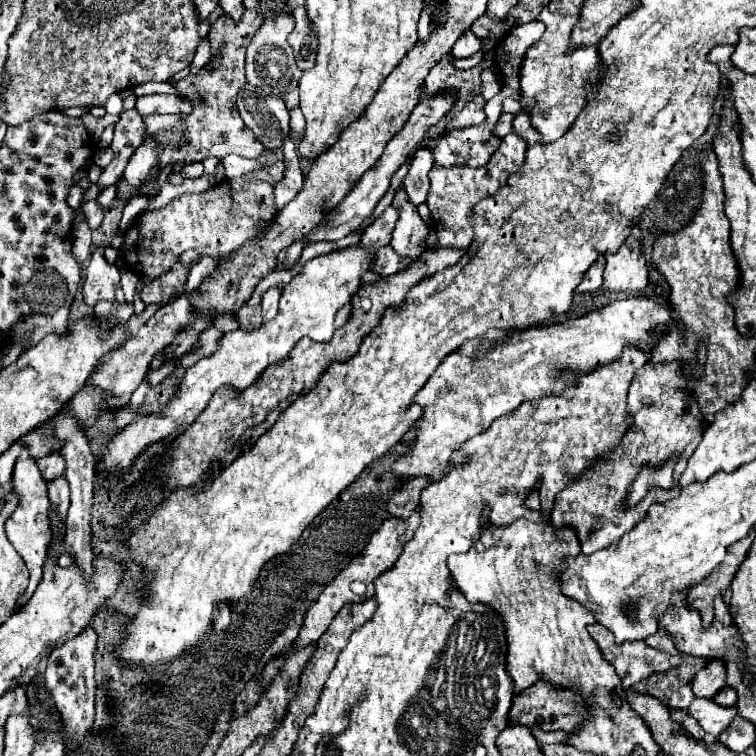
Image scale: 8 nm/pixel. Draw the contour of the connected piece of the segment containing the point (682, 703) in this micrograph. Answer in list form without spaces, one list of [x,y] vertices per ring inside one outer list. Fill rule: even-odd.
[[[685,685],[685,687],[681,687],[681,689],[677,689],[673,695],[671,695],[671,701],[669,701],[669,711],[673,711],[673,709],[687,709],[691,703],[689,701],[693,701],[695,697],[693,697],[693,693],[691,693],[691,687],[689,685]]]

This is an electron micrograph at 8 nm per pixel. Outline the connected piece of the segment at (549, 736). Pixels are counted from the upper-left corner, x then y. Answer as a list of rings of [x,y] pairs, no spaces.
[[[541,729],[532,730],[533,735],[535,736],[538,743],[546,745],[546,744],[555,744],[562,743],[569,737],[569,733],[565,731],[553,731],[553,732],[544,732]]]

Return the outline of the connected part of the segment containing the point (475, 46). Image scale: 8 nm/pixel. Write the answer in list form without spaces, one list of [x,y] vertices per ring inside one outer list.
[[[467,29],[467,33],[461,33],[461,37],[455,41],[451,55],[455,59],[465,59],[465,57],[471,57],[477,51],[481,51],[481,39],[471,29]]]

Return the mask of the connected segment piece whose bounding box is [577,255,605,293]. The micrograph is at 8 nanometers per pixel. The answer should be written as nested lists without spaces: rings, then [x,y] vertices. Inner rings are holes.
[[[601,255],[599,261],[591,265],[591,269],[583,275],[583,281],[577,285],[577,293],[593,293],[603,283],[603,269],[605,269],[605,257]]]

